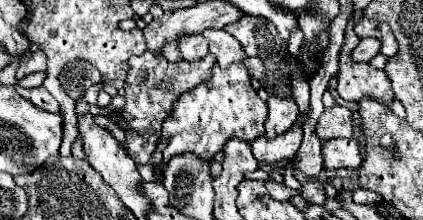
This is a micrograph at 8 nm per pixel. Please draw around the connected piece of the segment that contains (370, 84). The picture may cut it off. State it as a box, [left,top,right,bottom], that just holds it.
[338,18,394,106]

